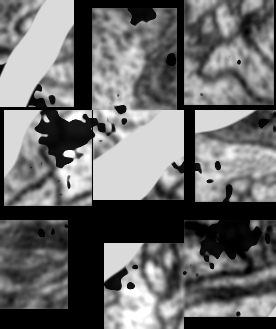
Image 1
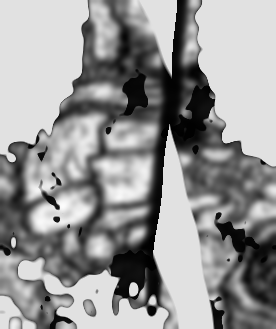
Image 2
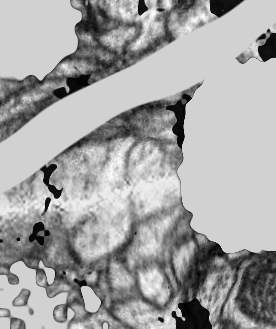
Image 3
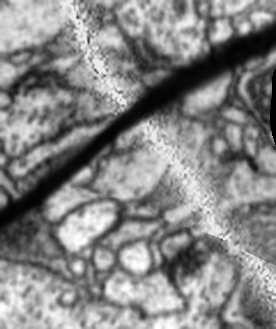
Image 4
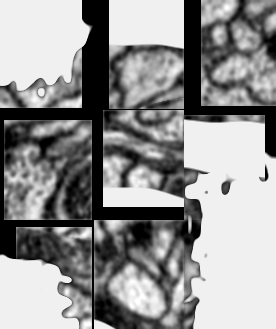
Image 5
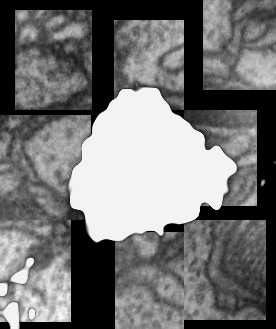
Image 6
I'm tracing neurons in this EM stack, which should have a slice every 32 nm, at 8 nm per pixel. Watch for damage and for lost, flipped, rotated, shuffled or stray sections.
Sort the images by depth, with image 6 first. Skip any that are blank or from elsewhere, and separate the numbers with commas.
6, 1, 5, 2, 3, 4

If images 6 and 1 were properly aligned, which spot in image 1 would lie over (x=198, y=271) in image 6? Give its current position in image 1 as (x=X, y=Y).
(x=130, y=91)

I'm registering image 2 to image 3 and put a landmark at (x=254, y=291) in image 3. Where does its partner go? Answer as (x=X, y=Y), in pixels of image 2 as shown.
(x=258, y=274)

